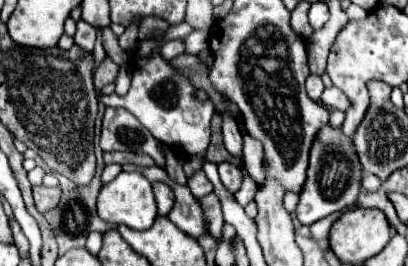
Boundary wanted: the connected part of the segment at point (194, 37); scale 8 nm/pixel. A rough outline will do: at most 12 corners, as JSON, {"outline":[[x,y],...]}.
{"outline":[[193,30],[185,38],[185,54],[207,48],[209,32]]}

